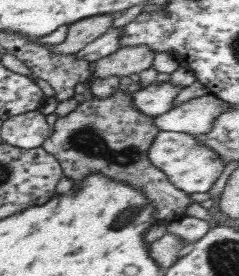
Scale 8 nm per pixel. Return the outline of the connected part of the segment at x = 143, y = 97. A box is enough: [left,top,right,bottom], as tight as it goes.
[132,82,182,116]

